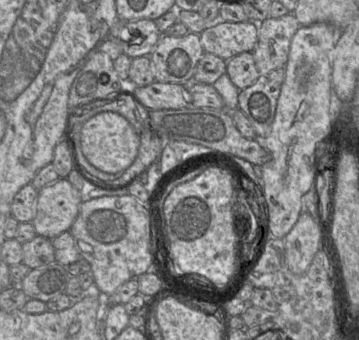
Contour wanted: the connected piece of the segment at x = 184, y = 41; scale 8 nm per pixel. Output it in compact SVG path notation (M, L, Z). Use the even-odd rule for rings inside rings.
M188 32L183 36L162 35L150 54L155 81L190 83L204 52L197 33Z

